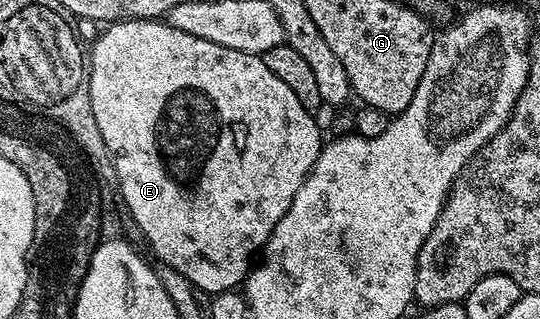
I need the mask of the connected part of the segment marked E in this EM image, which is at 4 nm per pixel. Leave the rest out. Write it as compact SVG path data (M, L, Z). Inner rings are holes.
M157 18L118 20L106 28L109 29L94 42L93 52L91 48L87 56L89 93L95 123L99 125L103 142L107 142L107 150L113 158L113 176L121 187L121 200L164 267L179 270L179 274L183 274L196 288L204 292L232 292L249 275L251 261L264 248L279 218L287 214L291 198L295 198L299 186L303 186L303 182L312 172L323 147L323 133L316 126L313 113L306 110L303 102L295 98L295 93L276 74L267 70L260 56L207 42L207 38L195 38L195 34L183 34L183 30L175 30L168 22Z

